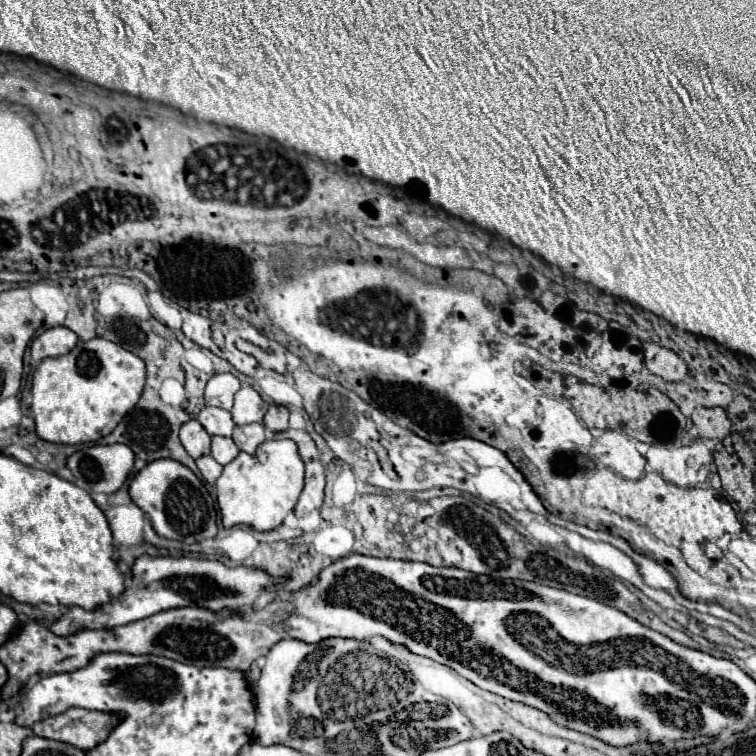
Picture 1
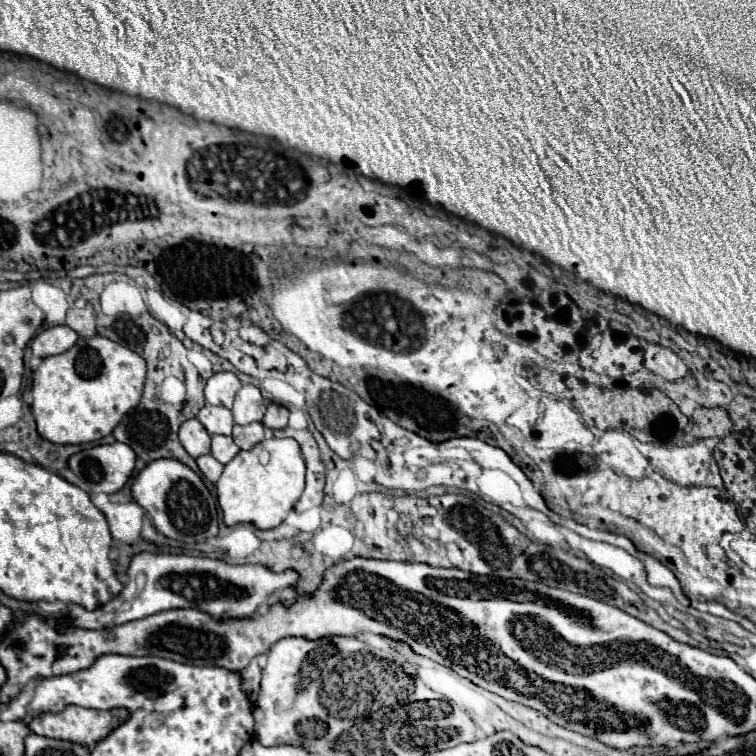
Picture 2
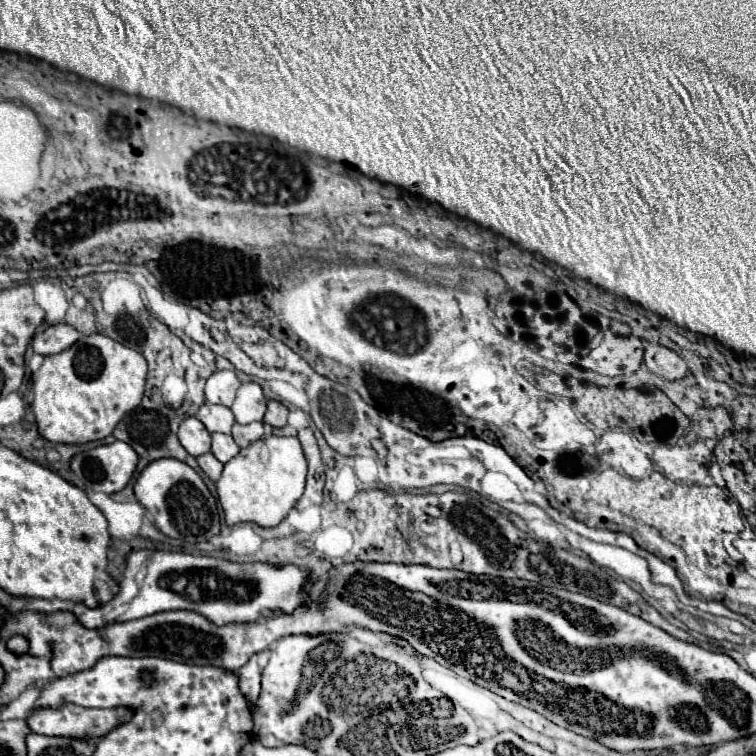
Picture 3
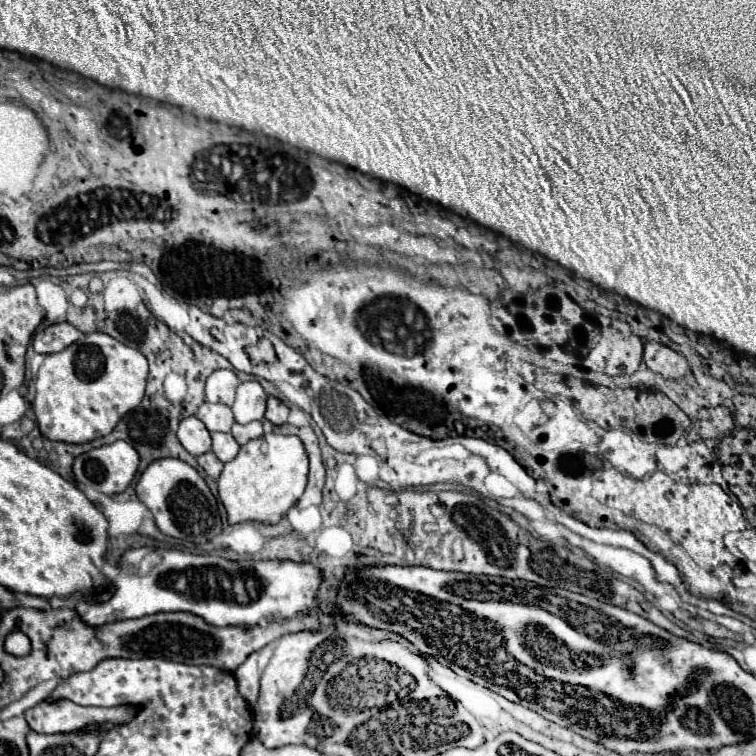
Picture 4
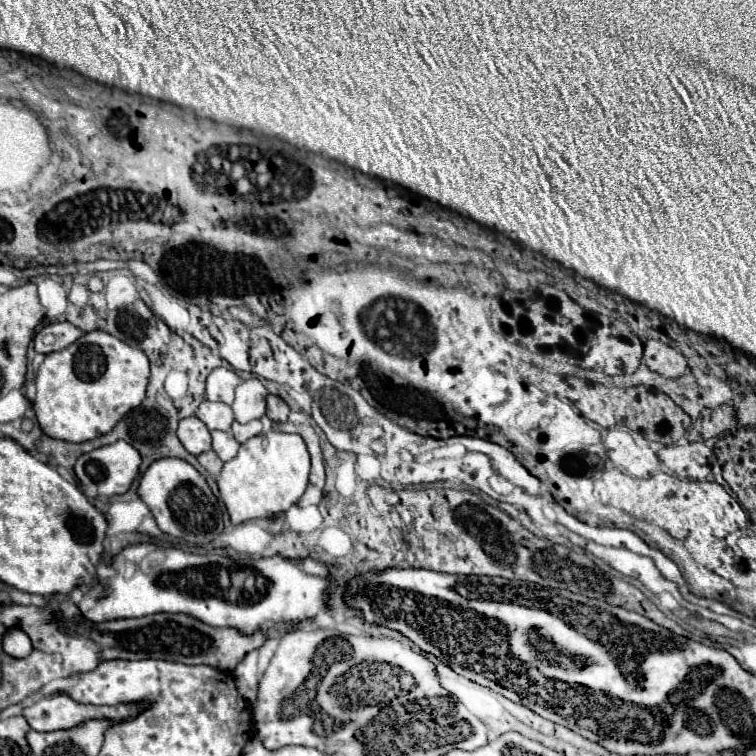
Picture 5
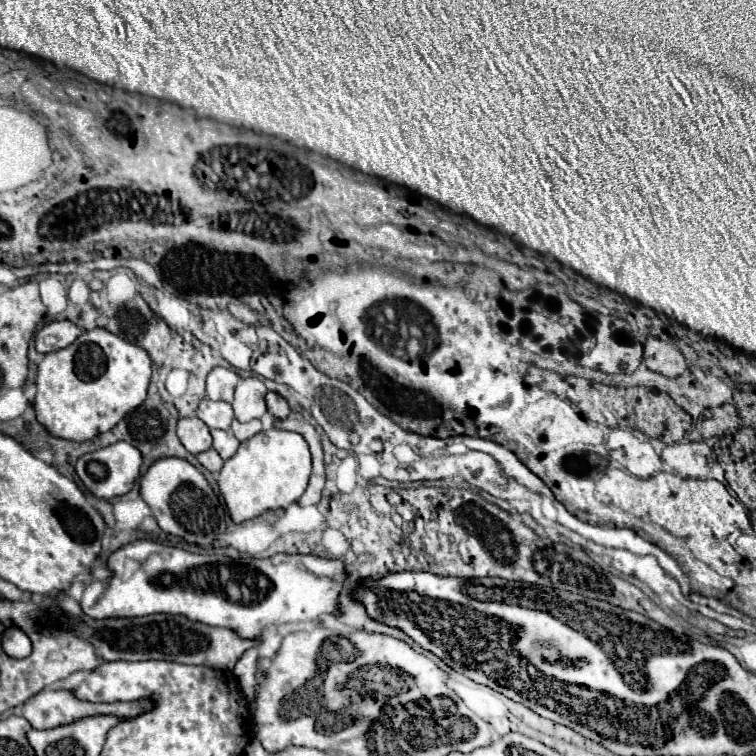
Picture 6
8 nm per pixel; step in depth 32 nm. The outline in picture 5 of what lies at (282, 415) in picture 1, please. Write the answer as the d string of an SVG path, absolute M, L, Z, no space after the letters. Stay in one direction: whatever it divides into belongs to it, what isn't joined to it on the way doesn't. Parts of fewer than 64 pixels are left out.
M268 394L266 402L268 402L266 416L268 416L272 422L286 422L286 420L288 420L288 412L290 412L290 410L288 410L288 406L286 406L286 402L284 402L282 398Z

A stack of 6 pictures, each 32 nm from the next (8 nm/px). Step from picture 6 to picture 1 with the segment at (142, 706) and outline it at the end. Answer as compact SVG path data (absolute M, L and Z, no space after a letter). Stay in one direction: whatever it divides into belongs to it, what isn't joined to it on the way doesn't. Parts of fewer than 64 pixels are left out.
M70 708L64 714L36 722L32 726L32 730L36 736L72 744L74 748L88 752L96 744L100 744L108 738L108 734L116 726L116 722L118 722L118 714Z

